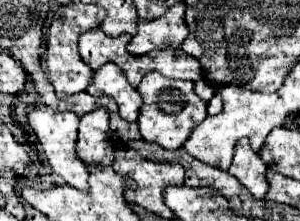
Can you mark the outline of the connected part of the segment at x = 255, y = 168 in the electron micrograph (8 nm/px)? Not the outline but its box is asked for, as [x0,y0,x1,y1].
[229,139,267,199]

